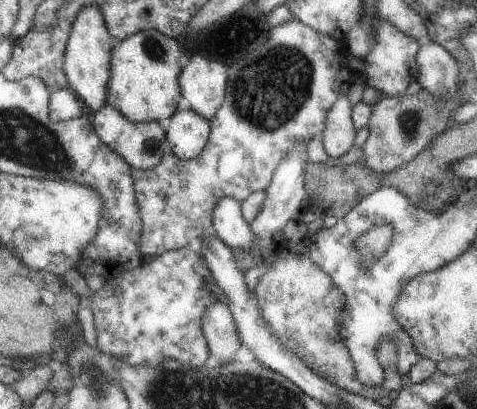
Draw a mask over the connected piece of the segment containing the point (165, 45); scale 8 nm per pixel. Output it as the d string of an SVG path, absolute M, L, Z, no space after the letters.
M155 30L140 31L120 41L111 52L110 80L107 86L106 105L114 107L133 123L145 123L170 118L179 108L179 76L182 72L178 58L184 55L180 40Z

